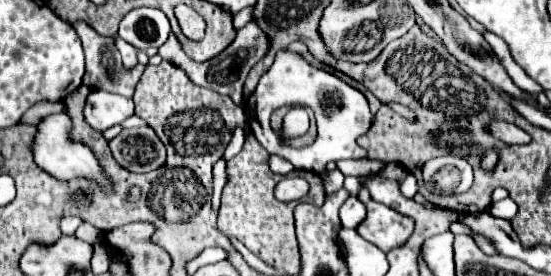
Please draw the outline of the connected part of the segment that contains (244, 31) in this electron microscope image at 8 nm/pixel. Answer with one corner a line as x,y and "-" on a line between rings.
255,20
247,22
237,32
237,38
233,40
233,44
229,48
225,48
219,56
215,56
213,60
207,60
207,62
195,62
195,60
191,60
183,52
181,44
179,44
179,40
177,40
177,36
173,32
169,34
167,42
159,48
159,54
163,56
163,60
167,60
167,62
171,62
171,64
175,64
179,68
183,68
195,84
199,84
203,88
211,88
211,90
215,90
219,94
227,94
231,98
239,98
239,94
243,94
243,84
245,84
245,78
247,78
249,70
261,58
265,58
267,52
269,52
269,38
267,38
267,34
263,34
263,30
259,30
259,24

